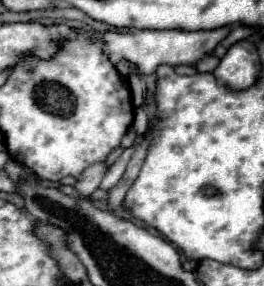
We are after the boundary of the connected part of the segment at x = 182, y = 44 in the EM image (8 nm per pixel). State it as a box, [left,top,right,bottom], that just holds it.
[98,27,230,75]

